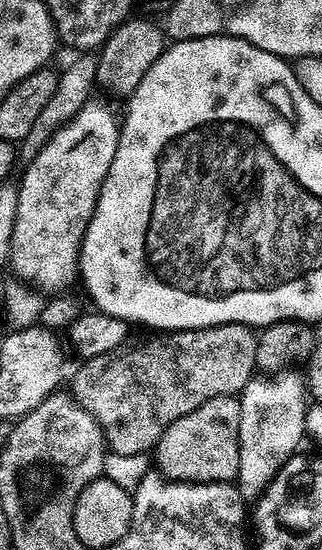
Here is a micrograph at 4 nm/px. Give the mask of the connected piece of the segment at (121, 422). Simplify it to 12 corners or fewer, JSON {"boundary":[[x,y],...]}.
{"boundary":[[246,323],[93,358],[70,394],[114,454],[256,374]]}

